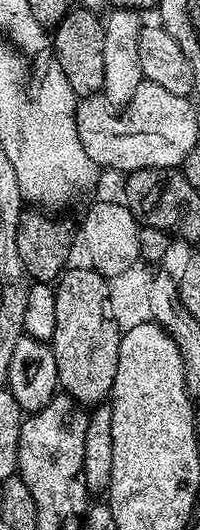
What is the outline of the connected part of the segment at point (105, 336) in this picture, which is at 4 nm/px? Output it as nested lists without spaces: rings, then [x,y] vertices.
[[[90,266],[68,267],[60,275],[55,288],[57,322],[50,346],[57,358],[59,388],[72,396],[81,406],[98,406],[111,395],[113,378],[117,378],[117,350],[119,349],[120,328],[113,318],[110,306],[110,286],[108,279]]]

